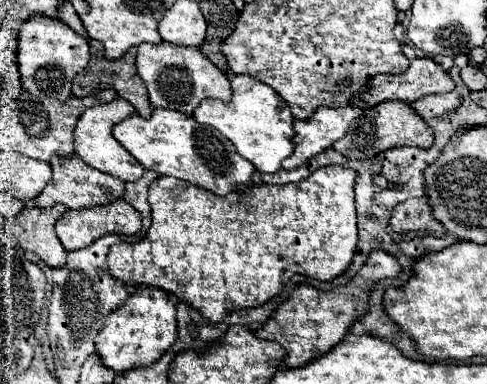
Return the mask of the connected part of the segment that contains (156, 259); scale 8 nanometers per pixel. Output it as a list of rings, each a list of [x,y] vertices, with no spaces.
[[[325,166],[319,168],[317,172],[313,172],[307,180],[303,180],[301,184],[285,184],[285,186],[251,186],[245,190],[237,190],[231,194],[231,198],[227,196],[215,196],[207,190],[189,186],[177,178],[169,178],[169,176],[161,176],[157,178],[151,186],[149,186],[149,206],[151,206],[151,216],[153,216],[153,224],[147,232],[147,236],[139,242],[127,244],[127,242],[119,242],[117,246],[113,246],[113,250],[109,252],[107,264],[109,264],[109,274],[121,282],[121,284],[133,284],[133,286],[157,286],[161,290],[165,290],[167,294],[175,294],[177,300],[189,304],[191,308],[195,308],[203,318],[209,320],[209,324],[219,324],[223,322],[223,318],[235,310],[245,310],[245,308],[255,308],[261,306],[265,302],[269,302],[271,298],[279,296],[283,292],[283,288],[287,286],[287,282],[291,280],[293,274],[303,274],[309,278],[317,278],[321,282],[331,282],[333,278],[341,276],[347,272],[353,256],[355,256],[355,246],[357,246],[357,224],[355,224],[355,200],[353,200],[353,186],[355,186],[355,172],[349,168],[341,168],[341,166]]]

